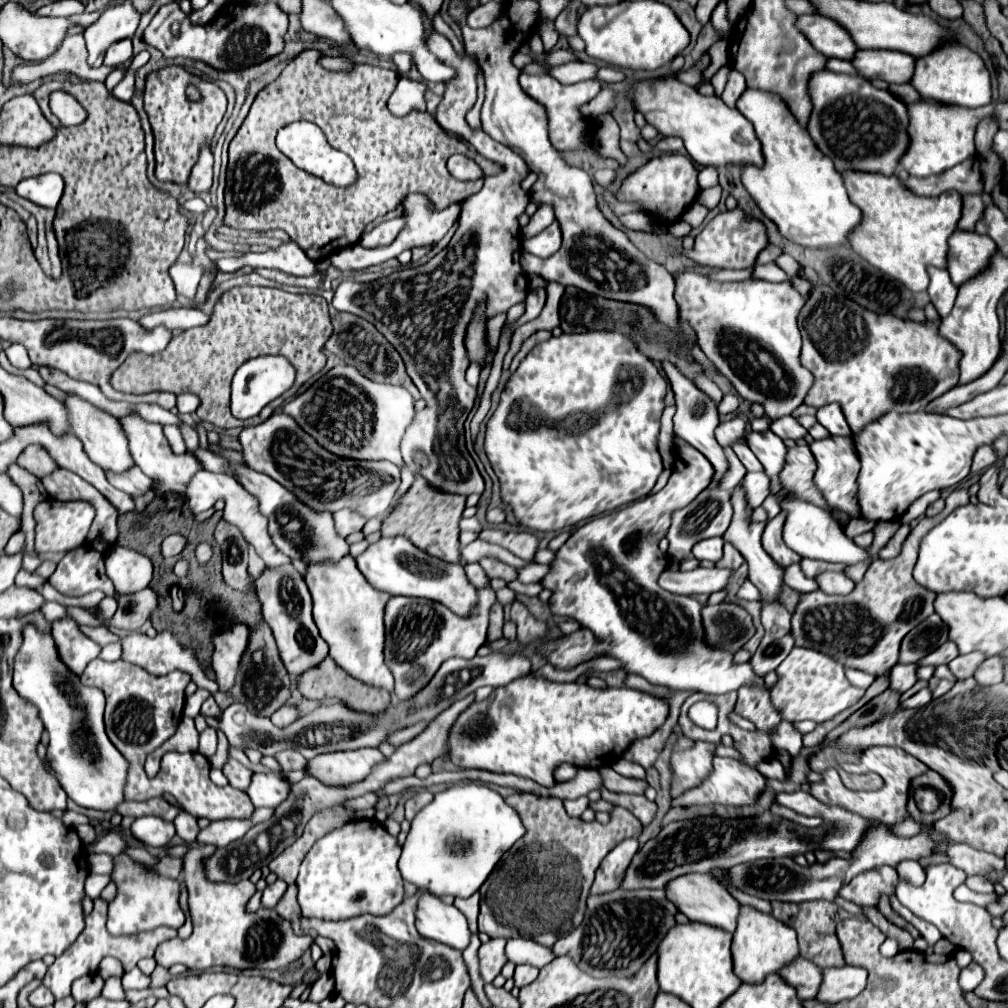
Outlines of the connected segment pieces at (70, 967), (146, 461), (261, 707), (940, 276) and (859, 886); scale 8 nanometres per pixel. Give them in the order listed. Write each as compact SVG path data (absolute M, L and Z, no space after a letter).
M96 898L96 900L94 900L94 910L92 910L92 914L86 916L86 928L84 928L84 932L78 936L78 940L76 940L74 944L70 944L70 946L66 948L66 952L64 952L62 956L58 956L58 958L54 960L54 964L48 966L48 972L46 972L44 980L42 980L42 984L44 984L46 988L50 988L58 1000L70 996L70 986L72 986L72 982L74 982L76 978L94 974L96 968L98 968L98 964L100 964L100 960L102 960L104 956L114 956L116 960L122 962L124 972L128 972L128 970L132 970L132 968L136 966L136 962L138 962L140 958L154 956L154 950L156 950L156 946L158 946L160 942L170 940L170 938L176 938L176 934L178 934L178 932L172 930L172 928L156 928L156 930L152 930L152 932L134 934L134 936L110 936L108 930L106 930L106 912L108 912L108 910L106 910L106 902L102 902L100 898Z
M130 412L126 416L120 416L118 418L126 438L128 438L128 448L130 448L130 454L136 462L136 466L140 466L140 470L150 476L150 478L158 478L162 482L158 494L168 494L168 492L178 492L178 494L184 494L186 492L186 484L190 482L190 478L198 472L198 462L188 456L188 454L182 454L182 456L176 456L170 448L168 448L168 442L164 440L164 434L162 434L162 426L160 424L152 424L152 422L146 422L142 420L136 412Z
M266 622L248 626L248 648L244 650L244 656L240 660L240 668L238 668L238 682L234 684L234 688L230 692L214 692L214 700L218 702L220 708L226 708L228 704L236 702L236 700L244 700L246 706L262 716L272 716L280 706L284 706L290 698L292 692L292 680L280 660L278 654L278 646L276 640L272 636L272 630L268 628Z
M928 266L928 276L930 276L930 284L928 284L926 292L930 296L930 302L938 310L938 314L944 318L944 316L948 316L948 312L952 310L952 304L956 302L958 288L952 284L952 280L944 268Z
M878 868L876 872L864 872L864 876L856 876L856 880L846 884L838 896L858 906L876 906L880 896L894 894L896 884L898 874L894 868Z

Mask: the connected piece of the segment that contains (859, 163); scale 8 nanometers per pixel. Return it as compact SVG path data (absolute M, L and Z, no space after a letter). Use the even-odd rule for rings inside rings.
M830 70L814 72L808 80L812 114L808 132L820 152L828 156L838 172L862 170L894 174L900 156L908 148L908 114L902 100L888 90L874 88L860 76L836 74Z

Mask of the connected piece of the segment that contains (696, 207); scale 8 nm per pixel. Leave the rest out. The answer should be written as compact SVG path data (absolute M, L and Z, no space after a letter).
M694 202L682 215L682 219L689 223L692 228L697 228L702 224L708 212L709 210L705 206L700 205L698 202Z

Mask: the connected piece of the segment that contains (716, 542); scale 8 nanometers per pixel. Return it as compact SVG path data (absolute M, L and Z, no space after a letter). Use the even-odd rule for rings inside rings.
M708 538L700 544L694 546L692 554L698 558L698 560L710 560L710 562L718 562L722 560L722 546L724 546L724 540L722 538Z

